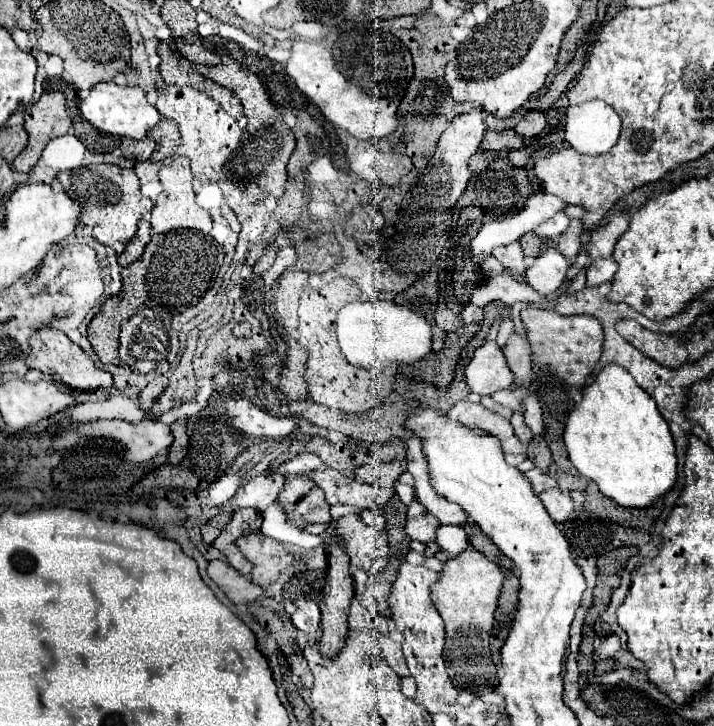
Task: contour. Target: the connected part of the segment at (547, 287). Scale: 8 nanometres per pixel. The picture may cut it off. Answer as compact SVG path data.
M551 246L525 270L525 284L541 296L549 296L563 286L567 268L567 258L555 246Z

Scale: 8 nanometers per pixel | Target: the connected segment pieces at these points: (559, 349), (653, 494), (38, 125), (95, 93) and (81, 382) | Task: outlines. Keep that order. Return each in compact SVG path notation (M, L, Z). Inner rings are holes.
M527 308L521 312L525 338L531 346L531 386L537 390L541 376L557 376L567 386L583 388L587 376L601 358L603 326L595 316L559 316L555 310Z
M605 366L591 386L581 390L583 400L569 412L565 424L565 446L581 476L597 482L603 496L623 508L647 508L665 496L677 482L677 456L669 424L659 414L655 400L621 366Z
M45 92L35 104L25 108L25 130L29 134L27 148L13 160L15 172L29 172L45 144L57 136L65 136L71 126L71 118L65 108L65 96L61 92Z
M101 82L95 84L89 92L89 96L83 100L81 104L81 112L85 116L85 120L89 124L93 124L97 130L105 132L105 134L113 134L113 136L127 136L133 140L141 140L145 138L145 134L159 122L159 112L157 108L153 108L147 98L145 92L139 86L117 86L115 82Z
M43 328L31 336L29 344L31 344L31 354L27 356L27 366L37 368L43 374L55 376L57 382L63 382L77 390L97 390L97 388L109 388L113 384L111 374L97 368L95 362L59 330Z

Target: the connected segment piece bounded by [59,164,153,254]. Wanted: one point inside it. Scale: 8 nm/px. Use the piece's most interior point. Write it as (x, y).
(112, 203)

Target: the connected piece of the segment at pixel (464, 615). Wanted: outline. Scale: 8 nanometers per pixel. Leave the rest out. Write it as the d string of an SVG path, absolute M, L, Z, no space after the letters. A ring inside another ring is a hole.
M467 548L457 558L451 558L451 560L445 562L445 568L443 568L437 584L433 584L433 588L431 588L433 604L435 604L437 612L441 614L441 618L445 620L445 628L447 628L445 656L447 656L449 676L451 676L453 684L459 690L473 690L473 688L487 688L487 690L491 690L497 684L497 666L493 664L491 648L489 648L489 656L479 656L479 650L483 648L485 634L489 630L493 630L495 608L497 608L501 584L503 584L503 572L501 572L501 568L495 562L491 562L485 554L477 552L475 548Z

